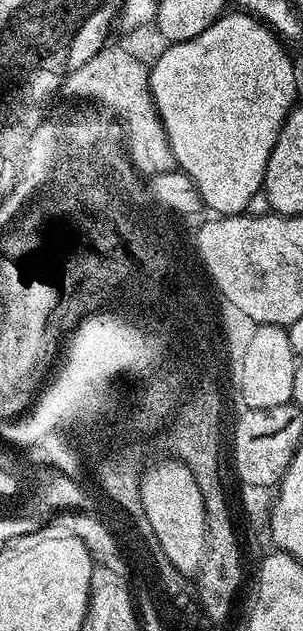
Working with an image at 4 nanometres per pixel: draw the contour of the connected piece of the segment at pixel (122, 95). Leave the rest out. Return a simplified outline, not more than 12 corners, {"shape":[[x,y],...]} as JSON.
{"shape":[[105,45],[63,93],[97,102],[124,126],[143,171],[177,169],[149,67]]}

